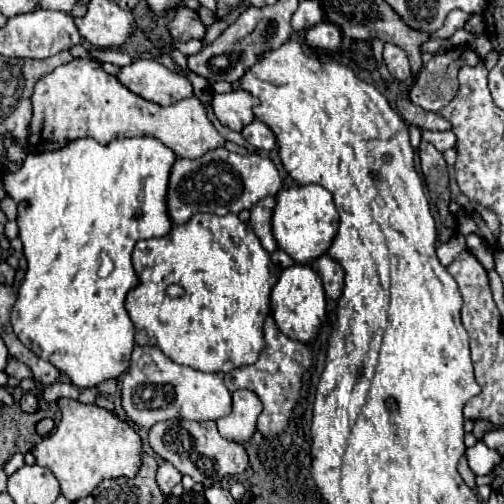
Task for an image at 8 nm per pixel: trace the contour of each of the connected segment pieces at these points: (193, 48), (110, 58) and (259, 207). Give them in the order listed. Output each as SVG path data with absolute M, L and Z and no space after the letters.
M192 39L186 43L182 43L177 40L174 40L172 41L172 45L174 48L180 50L187 56L198 53L201 50L201 48L203 47L202 42L196 39Z
M92 48L90 58L96 58L98 62L110 62L110 64L116 64L116 66L126 66L126 64L132 62L132 58L126 52L120 52L120 50L114 50L114 48L106 48L106 50Z
M270 196L270 198L264 198L260 200L252 210L250 210L250 224L256 232L256 236L260 238L262 246L266 248L266 252L276 252L278 250L278 244L274 240L274 234L272 234L272 210L274 210L274 204L276 200Z

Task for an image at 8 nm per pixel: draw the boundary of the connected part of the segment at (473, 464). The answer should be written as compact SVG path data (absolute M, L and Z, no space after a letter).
M474 444L472 448L466 448L466 460L476 476L484 476L494 466L498 466L502 458L496 450L490 450L486 444Z

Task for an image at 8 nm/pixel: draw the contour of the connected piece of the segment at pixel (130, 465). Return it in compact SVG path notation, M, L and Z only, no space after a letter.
M58 400L62 422L56 432L48 434L32 452L40 466L54 472L62 486L62 494L76 502L86 498L106 478L134 478L142 464L142 442L138 432L114 412L96 404L82 404L78 400Z

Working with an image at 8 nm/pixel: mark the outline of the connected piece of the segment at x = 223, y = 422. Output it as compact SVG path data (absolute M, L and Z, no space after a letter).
M236 390L232 392L232 412L216 420L218 430L228 440L244 444L254 436L260 412L262 412L262 402L254 392Z

